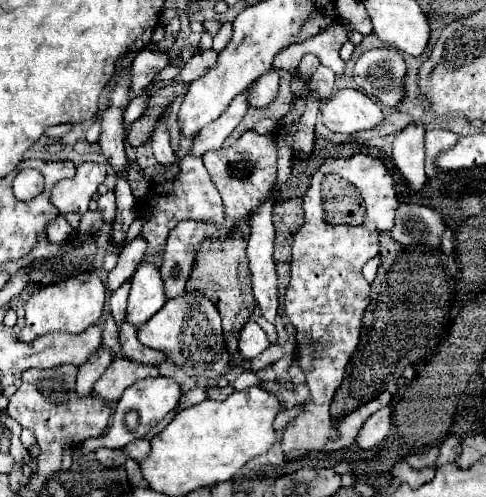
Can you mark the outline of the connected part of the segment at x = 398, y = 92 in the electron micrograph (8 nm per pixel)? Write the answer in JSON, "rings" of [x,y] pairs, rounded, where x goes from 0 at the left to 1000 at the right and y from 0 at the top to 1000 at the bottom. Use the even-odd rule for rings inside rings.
{"rings":[[[807,93],[765,97],[737,117],[724,157],[745,185],[753,185],[774,209],[790,217],[815,217],[827,209],[835,125]]]}

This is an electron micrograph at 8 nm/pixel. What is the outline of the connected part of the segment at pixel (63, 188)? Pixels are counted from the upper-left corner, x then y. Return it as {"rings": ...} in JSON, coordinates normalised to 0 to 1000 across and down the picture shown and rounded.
{"rings":[[[169,334],[156,338],[156,354],[144,362],[123,362],[107,378],[107,410],[123,423],[123,431],[140,427],[165,427],[173,431],[185,414],[189,394],[202,386],[202,378],[214,366],[214,350],[177,350],[181,342],[169,342]]]}

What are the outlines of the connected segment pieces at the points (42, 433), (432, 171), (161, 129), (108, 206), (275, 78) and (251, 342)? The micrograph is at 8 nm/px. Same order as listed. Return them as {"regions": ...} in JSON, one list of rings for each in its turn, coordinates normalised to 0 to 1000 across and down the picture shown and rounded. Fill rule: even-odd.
{"regions":[[[[148,732],[103,744],[53,744],[45,753],[41,781],[16,801],[12,829],[37,845],[45,861],[62,861],[74,873],[74,893],[82,901],[78,958],[91,958],[95,966],[123,950],[123,930],[136,901],[152,901],[177,883],[210,877],[226,849],[226,821],[210,801],[198,793],[156,793],[156,753],[160,740]]],[[[881,262],[877,274],[872,274],[872,286],[877,286],[877,350],[889,358],[901,350],[901,338],[893,334],[893,318],[934,294],[942,282],[942,274],[934,266],[922,266],[922,262]]],[[[350,217],[346,225],[337,229],[337,237],[325,245],[321,262],[317,262],[317,274],[313,274],[313,298],[317,298],[317,314],[325,322],[325,330],[333,334],[354,334],[362,330],[362,310],[350,294],[350,274],[346,274],[346,262],[342,262],[342,233],[350,229]]],[[[222,382],[202,398],[202,423],[214,431],[214,443],[226,447],[239,435],[239,406],[235,406],[235,384]]],[[[556,137],[551,145],[543,145],[539,153],[527,157],[523,165],[527,173],[519,177],[519,193],[510,197],[510,213],[514,217],[547,217],[551,209],[560,209],[572,193],[572,177],[576,177],[576,141]]],[[[510,644],[494,668],[494,708],[506,720],[523,720],[539,712],[551,696],[556,688],[547,680],[547,668],[523,644]]]]}

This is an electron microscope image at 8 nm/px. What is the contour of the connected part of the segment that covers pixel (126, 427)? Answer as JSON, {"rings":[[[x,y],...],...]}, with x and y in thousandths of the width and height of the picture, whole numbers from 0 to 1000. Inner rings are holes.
{"rings":[[[321,757],[321,761],[296,761],[276,769],[272,777],[263,777],[239,817],[239,829],[230,837],[230,853],[226,865],[214,881],[230,881],[230,897],[239,901],[255,901],[259,893],[292,881],[309,861],[317,861],[350,825],[358,825],[358,817],[366,813],[374,797],[370,773],[358,761],[346,757]]]}

